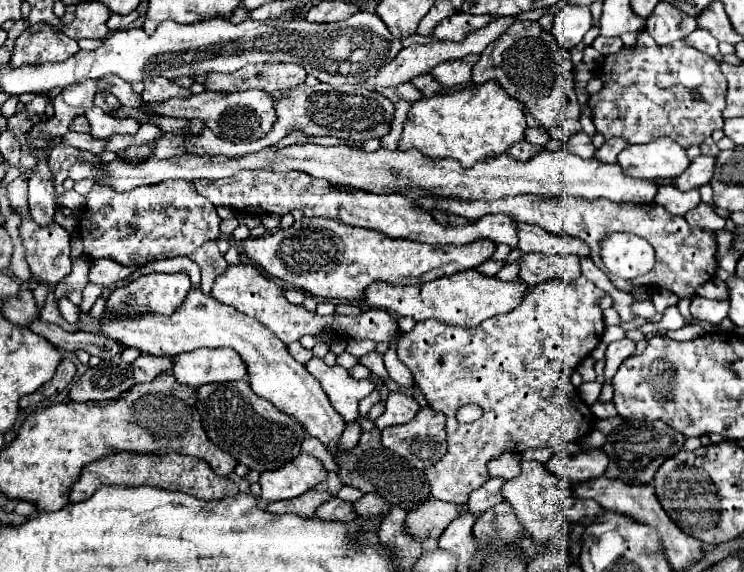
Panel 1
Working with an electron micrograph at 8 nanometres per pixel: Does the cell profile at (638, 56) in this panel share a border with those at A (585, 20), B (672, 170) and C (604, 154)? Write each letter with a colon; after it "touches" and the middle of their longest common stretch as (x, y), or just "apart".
A: apart
B: touches (659, 137)
C: touches (617, 136)

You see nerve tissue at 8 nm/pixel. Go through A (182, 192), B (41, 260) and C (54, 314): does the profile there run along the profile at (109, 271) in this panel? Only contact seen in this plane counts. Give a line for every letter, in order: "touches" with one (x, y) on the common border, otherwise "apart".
A: touches (115, 262)
B: apart
C: apart

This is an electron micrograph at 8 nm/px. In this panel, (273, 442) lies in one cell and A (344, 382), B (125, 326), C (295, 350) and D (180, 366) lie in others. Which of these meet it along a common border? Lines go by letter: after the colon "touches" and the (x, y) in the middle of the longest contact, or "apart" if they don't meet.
A: apart
B: touches (275, 406)
C: apart
D: touches (220, 382)

